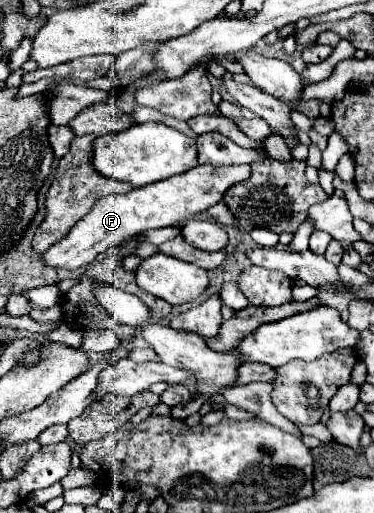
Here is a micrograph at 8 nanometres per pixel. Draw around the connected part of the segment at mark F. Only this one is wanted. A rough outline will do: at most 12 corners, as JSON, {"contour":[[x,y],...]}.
{"contour":[[198,165],[100,199],[42,257],[80,269],[116,243],[188,221],[250,165]]}

